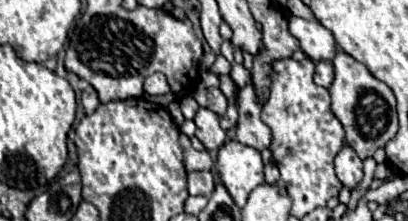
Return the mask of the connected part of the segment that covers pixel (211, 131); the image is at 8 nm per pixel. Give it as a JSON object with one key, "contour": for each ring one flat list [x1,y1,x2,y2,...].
{"contour":[[200,109,194,117,196,123,196,137,208,151,218,151,224,141,226,133,220,127,220,117,214,115,210,109]]}

